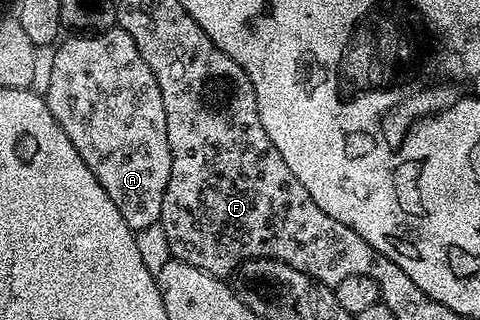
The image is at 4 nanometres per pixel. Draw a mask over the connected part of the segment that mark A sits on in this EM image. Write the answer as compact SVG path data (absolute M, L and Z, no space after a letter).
M113 25L110 31L105 30L73 33L70 39L62 38L56 44L50 88L43 98L51 109L51 117L59 121L71 145L75 145L75 153L83 157L87 169L95 173L95 181L103 185L107 197L115 201L115 209L123 213L123 221L127 221L127 225L136 233L161 221L163 193L171 177L167 113L163 113L163 93L159 93L159 85L147 61L143 61L143 53L139 53L131 33L119 25Z

